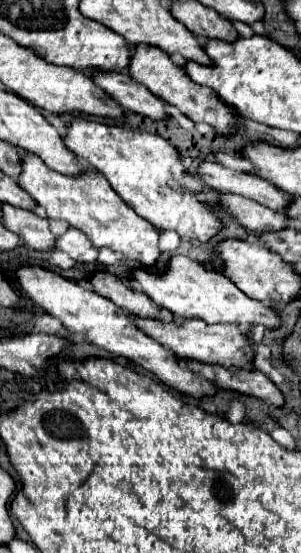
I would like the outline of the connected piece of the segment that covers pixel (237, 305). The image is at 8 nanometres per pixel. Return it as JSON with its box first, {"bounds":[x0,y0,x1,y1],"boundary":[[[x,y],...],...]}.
{"bounds":[130,256,282,330],"boundary":[[[174,256],[170,260],[170,268],[166,274],[152,274],[152,272],[136,270],[130,280],[138,290],[144,290],[144,294],[148,294],[156,304],[160,304],[162,308],[168,308],[172,314],[182,316],[182,318],[200,318],[206,324],[218,324],[218,322],[252,324],[252,326],[260,324],[268,330],[282,326],[278,314],[266,302],[248,298],[220,270],[194,262],[186,256]]]}

